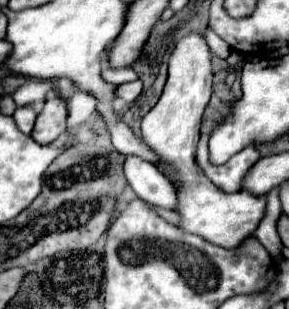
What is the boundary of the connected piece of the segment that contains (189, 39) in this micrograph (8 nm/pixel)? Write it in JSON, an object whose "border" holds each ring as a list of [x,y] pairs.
{"border":[[[189,33],[179,39],[169,57],[169,77],[163,95],[157,105],[145,115],[141,123],[141,137],[165,163],[179,171],[177,213],[181,215],[181,229],[201,235],[215,245],[233,249],[239,247],[243,239],[255,233],[257,225],[265,217],[267,195],[253,195],[249,191],[225,193],[205,177],[195,161],[201,117],[211,99],[211,79],[211,49],[205,37],[199,33]]]}

